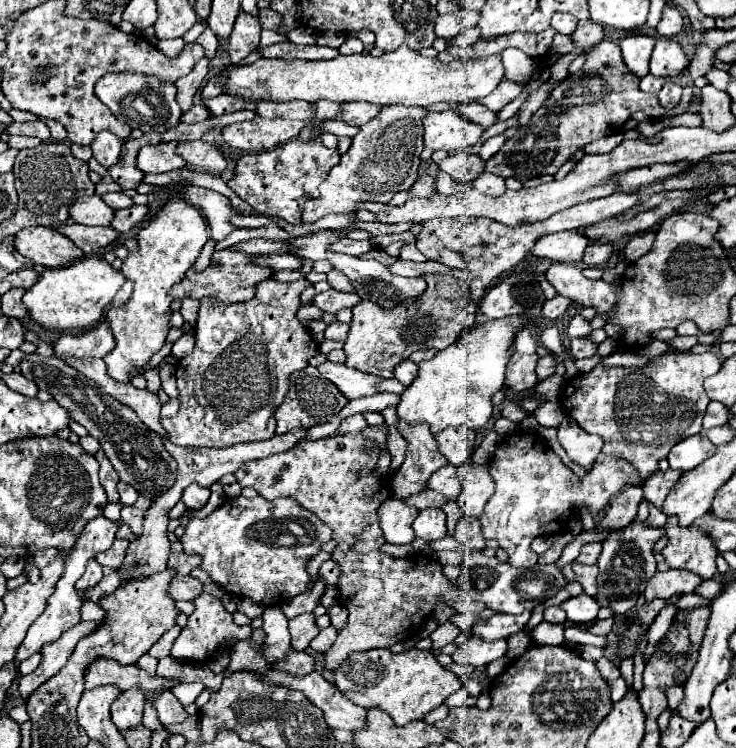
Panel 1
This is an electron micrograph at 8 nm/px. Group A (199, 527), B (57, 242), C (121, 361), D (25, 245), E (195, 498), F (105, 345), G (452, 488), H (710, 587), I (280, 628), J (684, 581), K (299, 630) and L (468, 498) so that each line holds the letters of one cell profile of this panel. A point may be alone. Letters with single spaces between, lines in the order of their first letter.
A
B D
C
E
F
G
H
I
J
K
L

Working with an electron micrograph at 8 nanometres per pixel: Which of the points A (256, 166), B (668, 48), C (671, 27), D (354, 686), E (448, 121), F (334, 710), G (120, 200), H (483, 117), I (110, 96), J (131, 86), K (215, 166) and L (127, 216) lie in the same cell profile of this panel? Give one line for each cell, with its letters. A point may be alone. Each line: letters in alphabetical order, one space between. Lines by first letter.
A
B
C
D
E
F
G
H
I J
K
L

